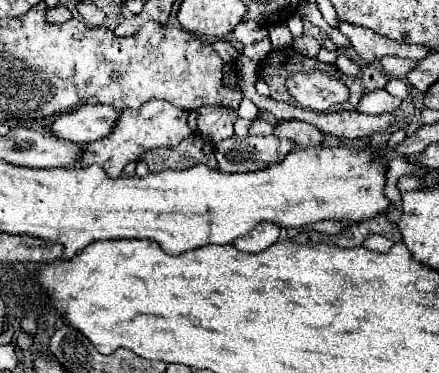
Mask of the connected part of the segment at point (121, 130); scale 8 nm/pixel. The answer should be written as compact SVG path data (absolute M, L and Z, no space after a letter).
M149 101L141 109L125 109L121 111L117 125L107 137L81 145L79 161L77 163L73 161L73 167L87 167L99 163L109 177L119 177L125 165L137 163L147 151L159 147L175 147L187 135L191 135L191 129L187 125L187 115L189 115L187 111L181 111L175 105L169 105L167 101Z

